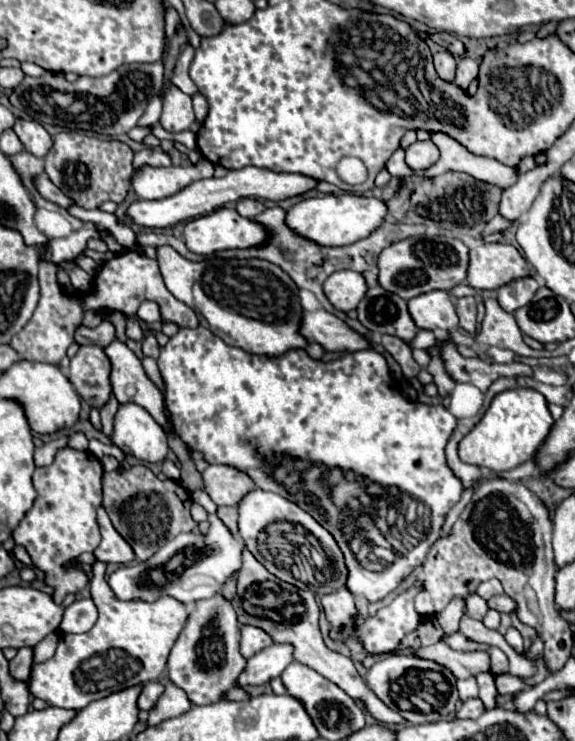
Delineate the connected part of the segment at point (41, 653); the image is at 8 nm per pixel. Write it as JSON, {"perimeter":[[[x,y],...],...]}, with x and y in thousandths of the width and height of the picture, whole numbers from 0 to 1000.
{"perimeter":[[[85,856],[82,861],[75,861],[75,864],[57,874],[57,896],[68,896],[68,893],[89,888],[92,880],[96,880],[99,866],[103,866],[103,858],[99,858],[99,856]]]}

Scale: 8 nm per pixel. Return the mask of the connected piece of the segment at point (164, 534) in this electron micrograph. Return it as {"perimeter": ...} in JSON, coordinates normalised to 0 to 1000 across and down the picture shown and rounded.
{"perimeter":[[[231,629],[214,640],[203,634],[183,637],[179,680],[200,715],[231,737],[242,758],[259,756],[287,729],[301,729],[308,721],[336,718],[343,713],[343,704],[329,694],[329,664],[318,661],[304,648],[277,648],[256,629]]]}

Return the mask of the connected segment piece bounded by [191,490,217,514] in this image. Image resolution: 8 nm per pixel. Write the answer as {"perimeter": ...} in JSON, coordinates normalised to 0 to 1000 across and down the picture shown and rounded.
{"perimeter":[[[339,661],[332,669],[336,669],[336,677],[350,680],[363,694],[370,694],[370,691],[377,688],[377,680],[360,669],[360,664],[353,664],[353,661]]]}

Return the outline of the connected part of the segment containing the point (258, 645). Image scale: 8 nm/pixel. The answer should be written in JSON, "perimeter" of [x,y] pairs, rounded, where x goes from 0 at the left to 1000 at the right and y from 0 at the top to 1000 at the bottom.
{"perimeter":[[[423,845],[419,848],[419,883],[426,888],[437,888],[440,883],[447,883],[450,877],[471,872],[475,864],[471,858],[464,858],[464,853],[457,853],[457,848],[443,848],[443,845]]]}

